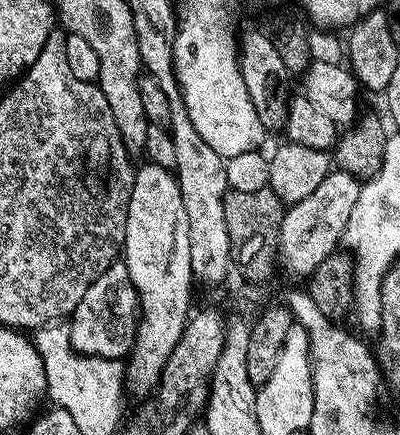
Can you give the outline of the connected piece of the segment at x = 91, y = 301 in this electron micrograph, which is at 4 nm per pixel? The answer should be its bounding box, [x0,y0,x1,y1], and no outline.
[68,262,139,360]

